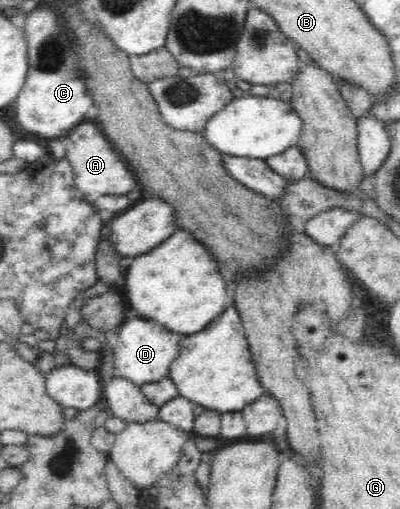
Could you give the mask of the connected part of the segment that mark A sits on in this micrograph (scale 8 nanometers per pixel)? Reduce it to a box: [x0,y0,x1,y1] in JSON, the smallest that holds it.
[64,114,137,199]

